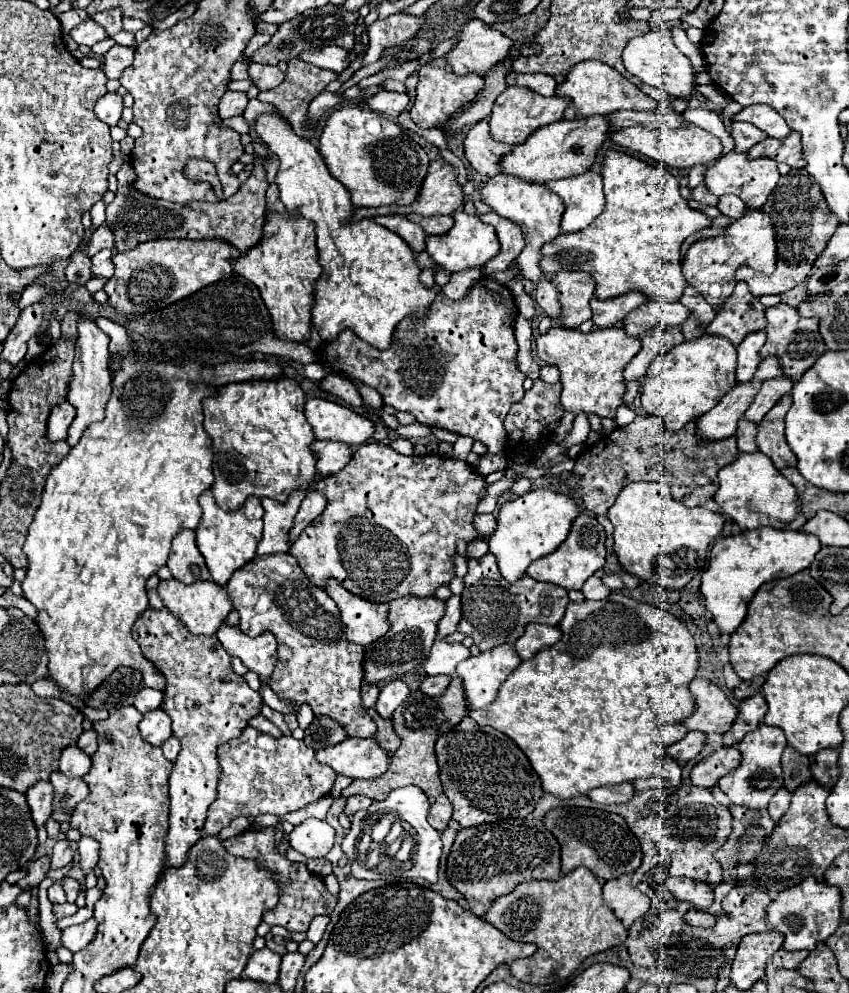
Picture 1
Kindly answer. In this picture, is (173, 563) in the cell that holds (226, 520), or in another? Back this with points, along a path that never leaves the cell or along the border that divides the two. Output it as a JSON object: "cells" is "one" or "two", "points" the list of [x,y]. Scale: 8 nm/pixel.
{"cells":"two","points":[[195,530],[196,543],[198,544],[200,553],[202,553],[202,555],[204,556],[206,565],[210,570],[211,580]]}

